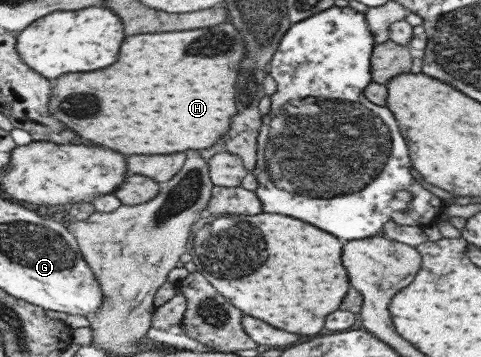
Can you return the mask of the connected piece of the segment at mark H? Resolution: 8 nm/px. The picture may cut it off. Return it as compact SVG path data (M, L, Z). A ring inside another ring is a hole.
M228 20L213 28L127 36L119 46L115 64L99 72L77 72L52 79L46 107L55 120L66 124L77 136L121 154L201 151L228 131L229 118L236 111L233 88L241 54L242 38Z

